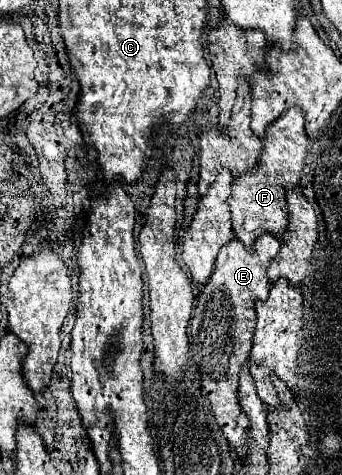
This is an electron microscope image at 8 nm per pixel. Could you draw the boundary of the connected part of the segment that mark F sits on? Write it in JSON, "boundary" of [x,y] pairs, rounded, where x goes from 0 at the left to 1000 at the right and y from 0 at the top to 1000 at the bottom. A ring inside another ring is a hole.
{"boundary":[[[845,227],[827,236],[792,265],[781,265],[775,291],[763,291],[769,312],[763,328],[751,337],[751,354],[681,371],[675,383],[675,413],[664,421],[670,442],[675,442],[675,467],[681,467],[681,488],[699,505],[716,509],[722,522],[740,518],[746,501],[769,488],[792,488],[810,501],[839,480],[839,421],[833,404],[863,400],[880,379],[880,362],[892,349],[898,316],[904,316],[904,291],[886,269],[886,236],[874,227]]]}

